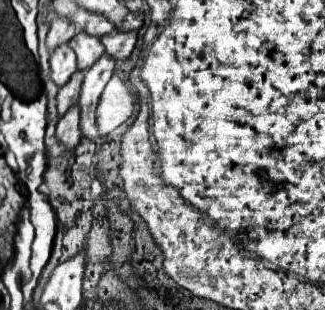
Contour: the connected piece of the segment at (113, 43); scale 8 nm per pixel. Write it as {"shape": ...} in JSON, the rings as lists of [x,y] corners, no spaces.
{"shape":[[[111,32],[101,38],[105,54],[113,56],[115,62],[127,60],[135,48],[135,42],[137,42],[137,32]]]}

